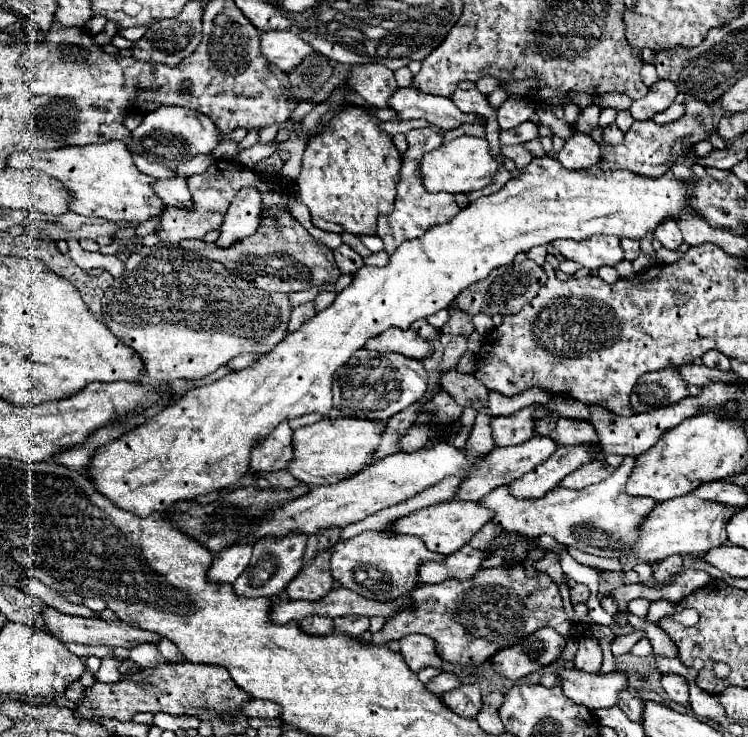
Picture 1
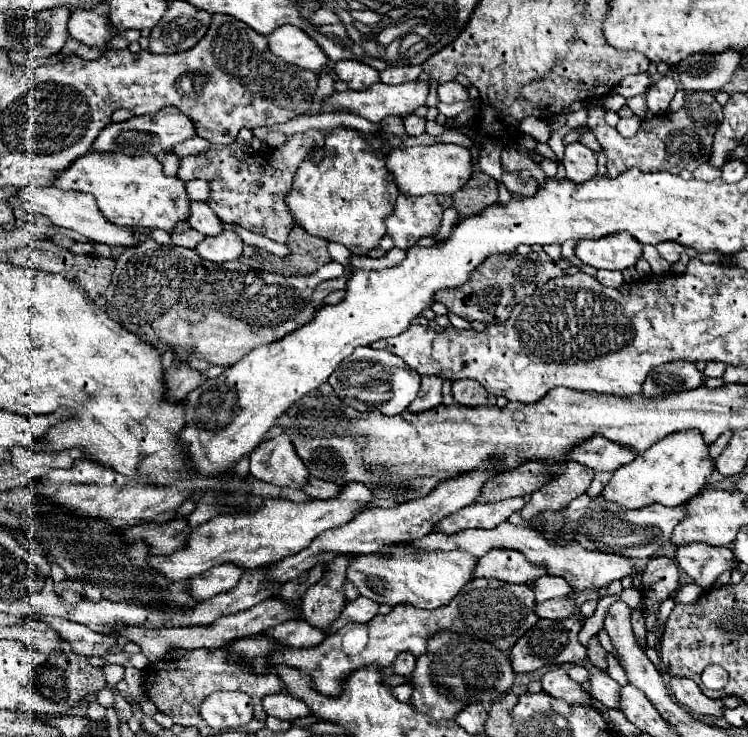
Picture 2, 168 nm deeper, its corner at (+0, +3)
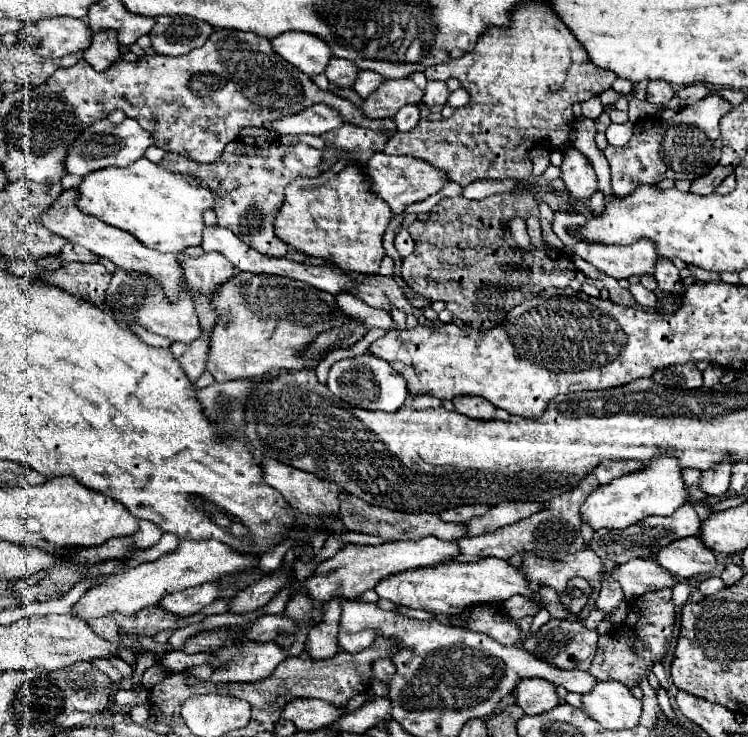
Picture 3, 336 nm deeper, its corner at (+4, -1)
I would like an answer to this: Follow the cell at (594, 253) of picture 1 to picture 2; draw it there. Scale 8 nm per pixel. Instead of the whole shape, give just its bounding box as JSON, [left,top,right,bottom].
[576,232,642,270]

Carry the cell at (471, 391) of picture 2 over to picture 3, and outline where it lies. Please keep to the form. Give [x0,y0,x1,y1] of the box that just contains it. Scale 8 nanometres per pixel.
[454,396,496,420]

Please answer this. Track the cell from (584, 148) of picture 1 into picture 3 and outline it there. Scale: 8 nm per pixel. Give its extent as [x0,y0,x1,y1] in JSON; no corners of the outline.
[562,148,598,200]

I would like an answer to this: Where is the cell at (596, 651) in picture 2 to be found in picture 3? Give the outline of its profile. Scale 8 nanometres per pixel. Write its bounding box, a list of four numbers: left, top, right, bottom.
[590,588,676,688]

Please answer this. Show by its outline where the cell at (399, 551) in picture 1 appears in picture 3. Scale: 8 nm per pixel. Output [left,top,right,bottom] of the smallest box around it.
[374,558,542,616]

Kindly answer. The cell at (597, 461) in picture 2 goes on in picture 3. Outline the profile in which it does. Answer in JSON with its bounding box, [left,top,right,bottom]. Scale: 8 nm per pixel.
[592,460,646,484]

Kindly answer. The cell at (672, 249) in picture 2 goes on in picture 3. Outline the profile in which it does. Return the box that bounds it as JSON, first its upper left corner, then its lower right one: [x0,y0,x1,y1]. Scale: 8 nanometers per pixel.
[654,258,680,292]

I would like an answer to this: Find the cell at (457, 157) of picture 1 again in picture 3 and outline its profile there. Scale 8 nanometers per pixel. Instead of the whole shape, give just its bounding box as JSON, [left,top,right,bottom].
[364,152,448,214]

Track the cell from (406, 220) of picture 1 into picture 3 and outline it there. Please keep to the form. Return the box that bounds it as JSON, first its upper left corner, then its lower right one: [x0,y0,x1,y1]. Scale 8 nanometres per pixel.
[394,104,420,132]

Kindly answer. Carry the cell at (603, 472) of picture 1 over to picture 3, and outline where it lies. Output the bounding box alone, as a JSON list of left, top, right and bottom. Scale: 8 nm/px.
[454,476,600,562]

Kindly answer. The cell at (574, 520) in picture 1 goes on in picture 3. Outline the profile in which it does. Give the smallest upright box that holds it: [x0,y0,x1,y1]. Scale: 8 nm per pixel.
[588,504,702,564]

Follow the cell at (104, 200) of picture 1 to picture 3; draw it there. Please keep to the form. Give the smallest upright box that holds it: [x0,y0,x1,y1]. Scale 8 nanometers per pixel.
[78,158,214,252]

